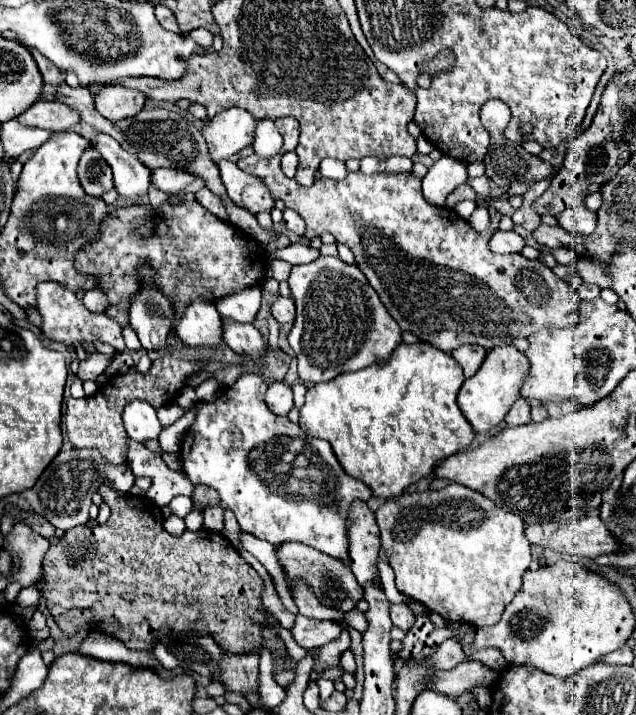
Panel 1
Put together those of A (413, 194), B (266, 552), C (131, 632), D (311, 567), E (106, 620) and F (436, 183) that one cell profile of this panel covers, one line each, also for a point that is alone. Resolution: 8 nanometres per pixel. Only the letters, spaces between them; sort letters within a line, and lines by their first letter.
A
B
C E
D
F

